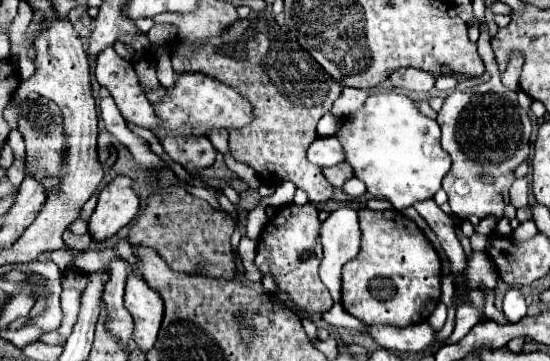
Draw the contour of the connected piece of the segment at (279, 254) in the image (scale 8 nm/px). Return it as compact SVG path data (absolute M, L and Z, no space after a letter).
M287 204L287 210L279 210L277 216L265 226L259 238L255 266L261 270L261 276L273 276L277 288L289 296L289 302L295 306L293 310L301 320L315 320L333 306L333 298L319 278L319 262L323 258L323 246L319 242L319 210L313 204Z

